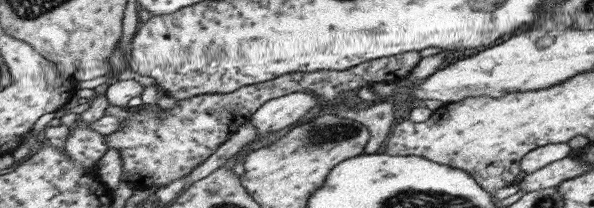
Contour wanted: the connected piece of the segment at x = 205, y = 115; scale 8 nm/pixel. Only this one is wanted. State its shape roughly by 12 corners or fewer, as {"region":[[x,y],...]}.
{"region":[[420,51],[296,72],[171,109],[144,104],[105,135],[135,191],[209,160],[268,101],[324,101],[420,64]]}

